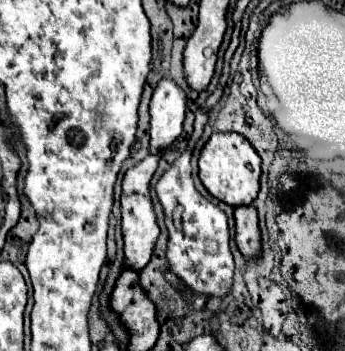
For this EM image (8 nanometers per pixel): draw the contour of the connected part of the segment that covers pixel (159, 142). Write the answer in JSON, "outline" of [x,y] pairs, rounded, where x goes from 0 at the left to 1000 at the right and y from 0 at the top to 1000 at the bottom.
{"outline":[[[470,219],[435,293],[435,430],[475,430],[522,379],[539,316],[539,265],[504,225]]]}

